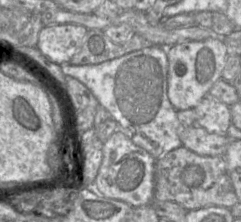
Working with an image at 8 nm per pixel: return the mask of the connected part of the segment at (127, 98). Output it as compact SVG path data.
M151 46L138 51L131 52L122 57L93 65L61 64L66 76L76 78L90 89L98 100L118 123L120 130L125 133L131 141L146 150L153 158L158 159L171 150L182 146L179 133L182 125L178 121L177 111L168 99L168 58L167 48Z

